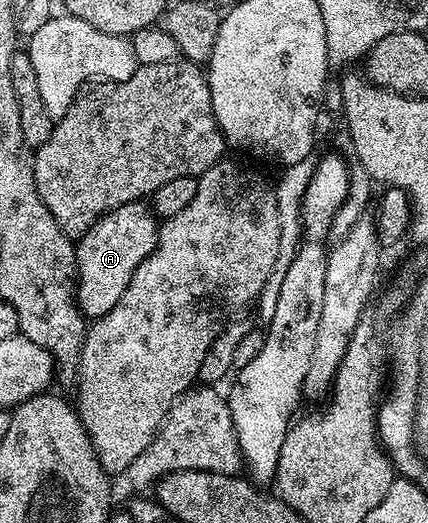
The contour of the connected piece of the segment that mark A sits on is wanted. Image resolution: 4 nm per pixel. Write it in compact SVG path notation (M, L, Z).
M144 200L123 203L115 211L105 213L76 242L77 250L77 306L86 318L107 315L111 307L123 299L135 267L151 255L157 246L158 218Z

